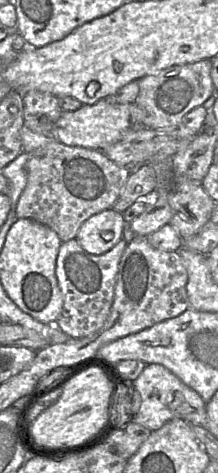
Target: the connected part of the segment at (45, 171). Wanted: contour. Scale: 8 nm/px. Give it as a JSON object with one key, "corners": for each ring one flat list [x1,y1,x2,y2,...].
{"corners":[[51,140,45,146,30,152,26,172,27,183,17,202,16,216,48,226,58,234,62,242,76,238,83,222,92,215,112,209,129,176,127,167,113,162,102,151,69,146,58,140]]}

